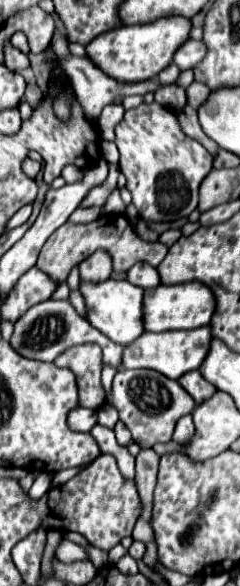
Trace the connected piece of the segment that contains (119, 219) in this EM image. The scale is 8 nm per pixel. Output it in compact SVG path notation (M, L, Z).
M107 214L107 216L99 216L97 220L93 220L89 224L69 222L65 226L59 227L43 244L38 256L37 266L41 270L45 270L47 274L51 274L51 278L55 278L57 282L63 282L69 276L71 268L75 264L83 262L97 248L101 248L101 250L111 254L115 272L127 272L135 262L147 262L151 266L159 266L159 262L165 258L165 254L169 250L161 242L145 242L143 238L139 238L135 234L135 230L131 228L131 224L129 224L125 214L117 214L117 216Z

